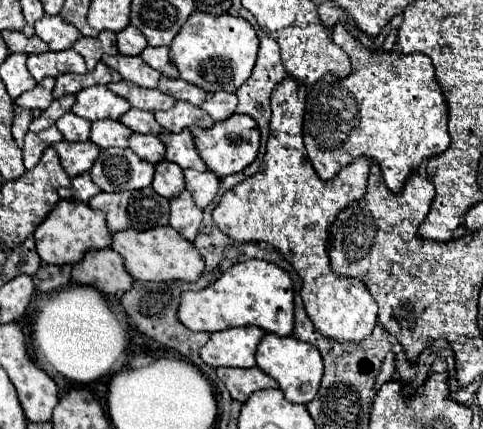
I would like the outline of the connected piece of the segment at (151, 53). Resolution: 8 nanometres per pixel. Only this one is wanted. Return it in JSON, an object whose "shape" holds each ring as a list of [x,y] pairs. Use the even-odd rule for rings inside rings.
{"shape":[[[146,47],[140,57],[144,59],[144,63],[148,63],[152,69],[160,71],[162,75],[166,75],[170,79],[178,77],[178,71],[168,57],[168,47]]]}

